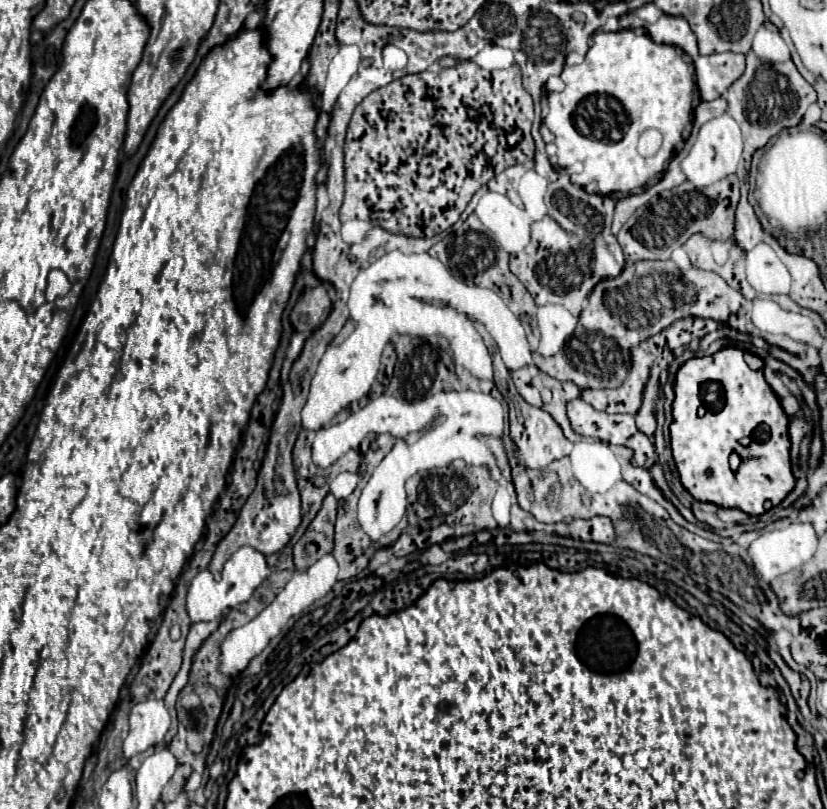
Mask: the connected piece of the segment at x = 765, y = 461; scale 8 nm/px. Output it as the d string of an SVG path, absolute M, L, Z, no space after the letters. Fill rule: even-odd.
M725 347L721 351L717 351L715 355L711 357L695 357L695 359L689 359L679 371L677 371L677 377L675 377L675 401L673 401L673 423L671 423L671 449L673 449L673 459L675 459L675 465L677 465L677 471L679 471L679 477L681 477L681 483L683 487L697 499L697 501L705 501L705 503L715 503L717 507L725 507L725 509L741 509L743 513L747 515L763 515L767 509L767 501L771 503L769 507L775 507L779 505L793 489L795 489L795 477L793 477L793 471L791 471L791 459L789 459L789 451L791 451L791 439L789 439L789 417L787 413L783 411L781 407L781 401L779 397L773 393L773 389L767 385L765 377L761 371L753 371L747 363L745 363L745 357L743 357L743 351L735 349L735 347ZM699 405L703 405L707 409L707 413L703 417L697 417L697 409ZM743 437L751 437L751 447L743 447L739 443L739 439ZM737 451L737 455L741 457L741 467L737 473L733 473L729 469L729 455Z

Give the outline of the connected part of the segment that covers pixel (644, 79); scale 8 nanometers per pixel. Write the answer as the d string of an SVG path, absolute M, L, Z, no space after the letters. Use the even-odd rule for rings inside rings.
M621 29L613 33L597 31L585 61L565 67L561 79L565 89L561 93L549 95L549 111L543 123L555 135L559 167L565 169L581 163L581 171L571 173L573 183L581 185L587 193L629 195L637 189L643 189L651 179L665 171L665 165L673 159L675 149L683 143L683 131L691 123L695 107L695 73L677 47L659 45L649 35L637 33L633 29ZM647 129L657 129L663 135L663 145L653 157L641 157L637 153L637 141Z

